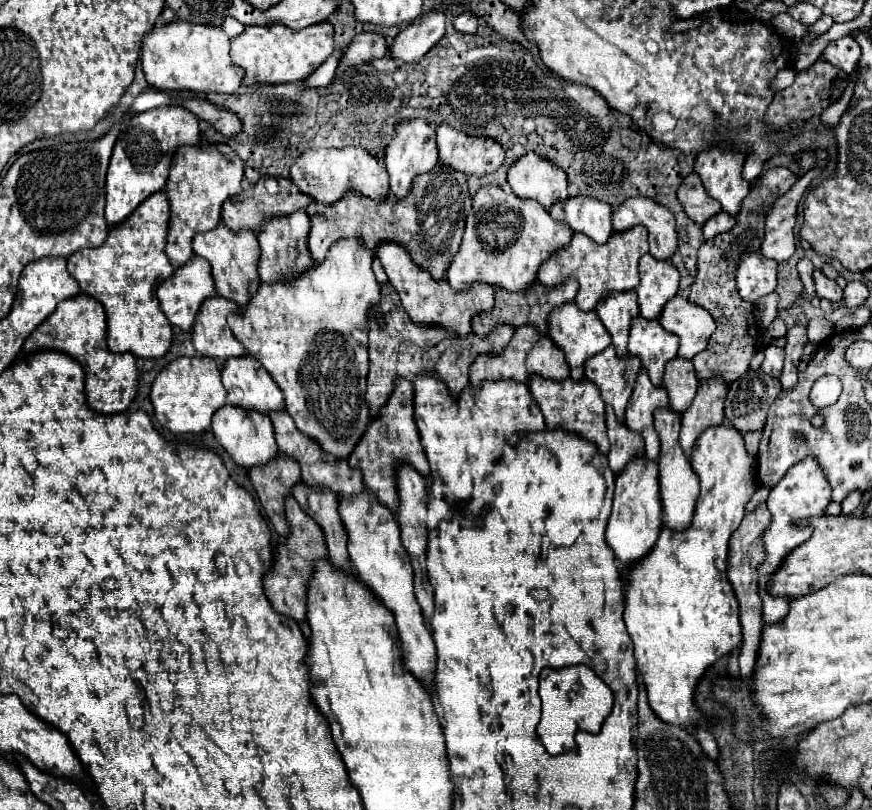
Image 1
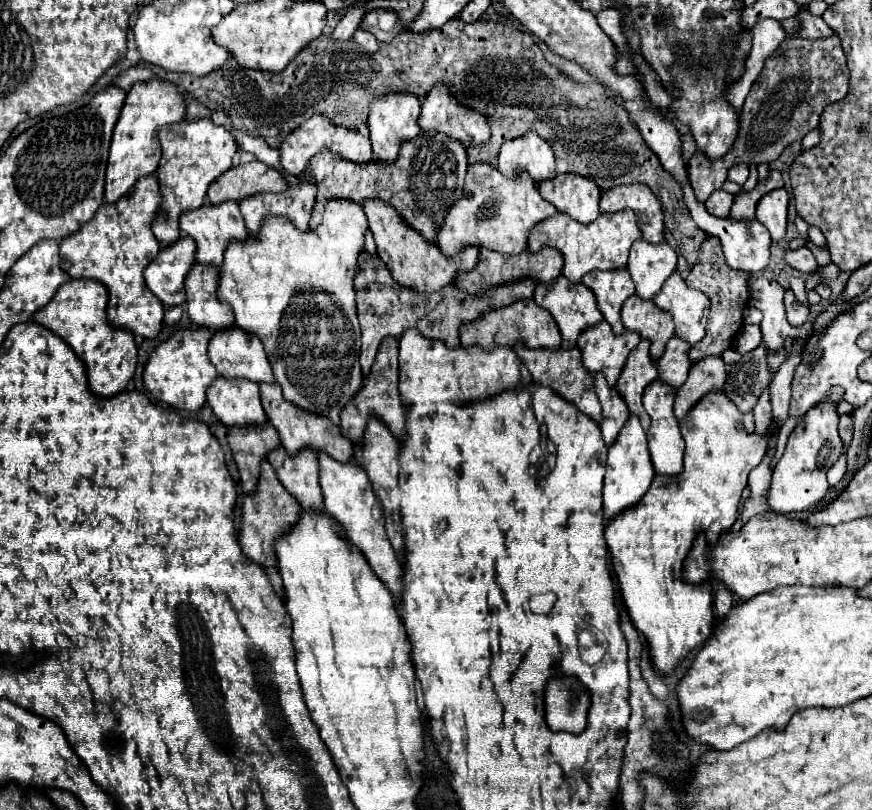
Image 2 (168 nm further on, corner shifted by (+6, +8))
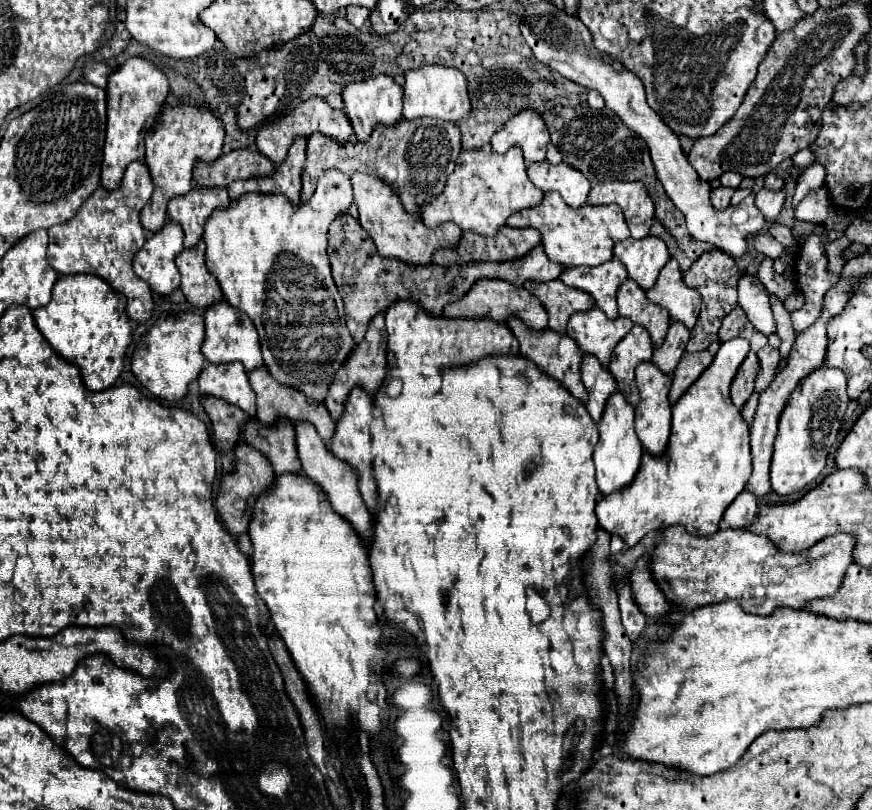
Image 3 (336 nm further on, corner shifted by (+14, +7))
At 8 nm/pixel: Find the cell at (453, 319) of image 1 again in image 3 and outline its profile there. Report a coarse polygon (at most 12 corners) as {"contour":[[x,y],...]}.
{"contour":[[352,175],[360,225],[380,257],[432,265],[458,247],[454,223],[428,231],[388,185]]}

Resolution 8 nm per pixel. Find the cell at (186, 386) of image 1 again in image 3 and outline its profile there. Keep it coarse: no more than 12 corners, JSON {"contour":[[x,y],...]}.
{"contour":[[202,313],[160,317],[132,355],[150,395],[180,401],[208,365]]}

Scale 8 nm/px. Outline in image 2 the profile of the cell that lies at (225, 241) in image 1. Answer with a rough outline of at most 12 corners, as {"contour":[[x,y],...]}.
{"contour":[[236,202],[180,216],[196,240],[196,260],[222,266],[224,248],[248,238]]}

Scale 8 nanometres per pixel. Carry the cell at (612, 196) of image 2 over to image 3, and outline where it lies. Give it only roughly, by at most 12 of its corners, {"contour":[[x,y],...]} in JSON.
{"contour":[[600,183],[588,205],[622,207],[632,239],[650,235],[654,201],[642,183]]}

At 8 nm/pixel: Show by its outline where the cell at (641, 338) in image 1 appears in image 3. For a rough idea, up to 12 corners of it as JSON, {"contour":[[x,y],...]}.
{"contour":[[626,279],[618,289],[620,317],[650,333],[654,349],[670,327],[668,311]]}

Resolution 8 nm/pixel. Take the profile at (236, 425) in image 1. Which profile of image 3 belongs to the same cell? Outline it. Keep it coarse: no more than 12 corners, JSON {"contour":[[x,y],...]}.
{"contour":[[240,363],[206,365],[202,397],[224,399],[250,417],[256,395]]}

